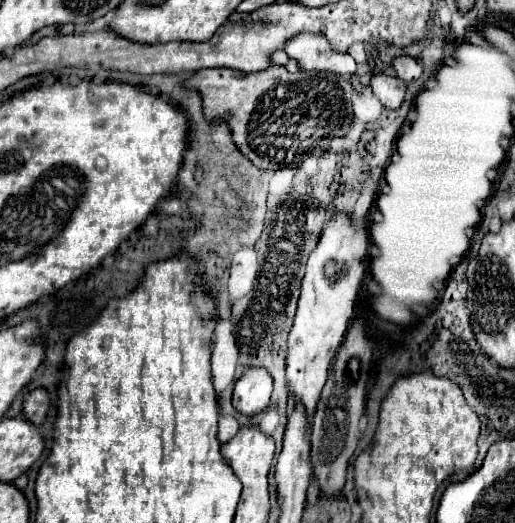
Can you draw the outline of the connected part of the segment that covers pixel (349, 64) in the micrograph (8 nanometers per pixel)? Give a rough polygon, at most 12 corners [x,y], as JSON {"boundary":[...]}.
{"boundary":[[298,34],[284,52],[300,70],[354,74],[324,34]]}

